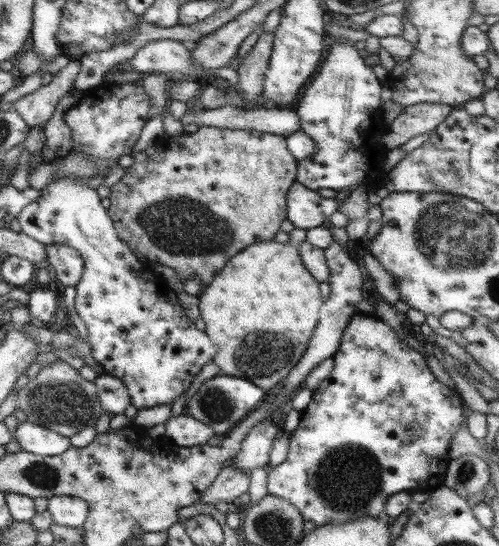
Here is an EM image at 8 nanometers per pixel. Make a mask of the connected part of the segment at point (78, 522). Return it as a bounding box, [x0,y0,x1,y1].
[46,495,88,529]

